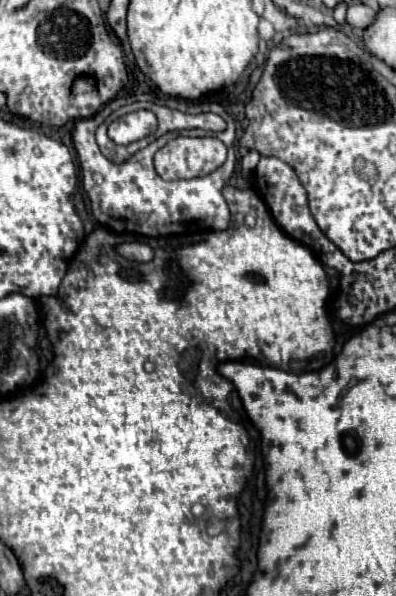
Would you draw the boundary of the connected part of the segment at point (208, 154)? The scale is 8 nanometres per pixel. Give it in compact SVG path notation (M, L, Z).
M176 137L154 155L162 179L190 179L212 173L224 163L226 145L216 137Z

